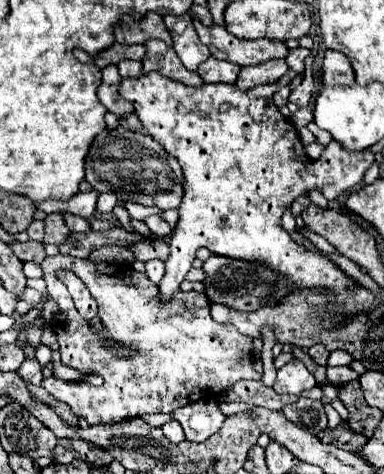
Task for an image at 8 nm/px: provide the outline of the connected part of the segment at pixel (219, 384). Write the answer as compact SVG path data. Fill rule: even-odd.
M61 254L55 256L53 262L57 262L57 268L73 270L85 282L85 286L99 304L99 318L103 322L101 330L93 332L91 324L83 320L79 314L61 312L65 320L59 320L57 328L53 328L59 340L61 364L71 366L81 374L97 374L103 378L103 384L99 388L93 388L91 384L87 386L83 382L69 384L67 380L57 380L55 376L49 376L41 382L41 386L53 398L69 404L71 412L77 418L85 418L89 424L107 424L107 422L121 422L137 414L173 412L185 404L197 402L199 398L217 396L239 380L261 380L261 374L255 372L253 368L253 354L251 354L253 338L241 334L233 324L215 322L211 318L211 304L203 292L177 292L171 298L171 302L164 302L159 299L157 284L153 284L147 278L147 274L133 272L129 266L125 266L123 270L117 264L93 264L89 260L61 256ZM105 338L111 338L123 350L129 350L133 354L131 356L115 354L105 346Z

